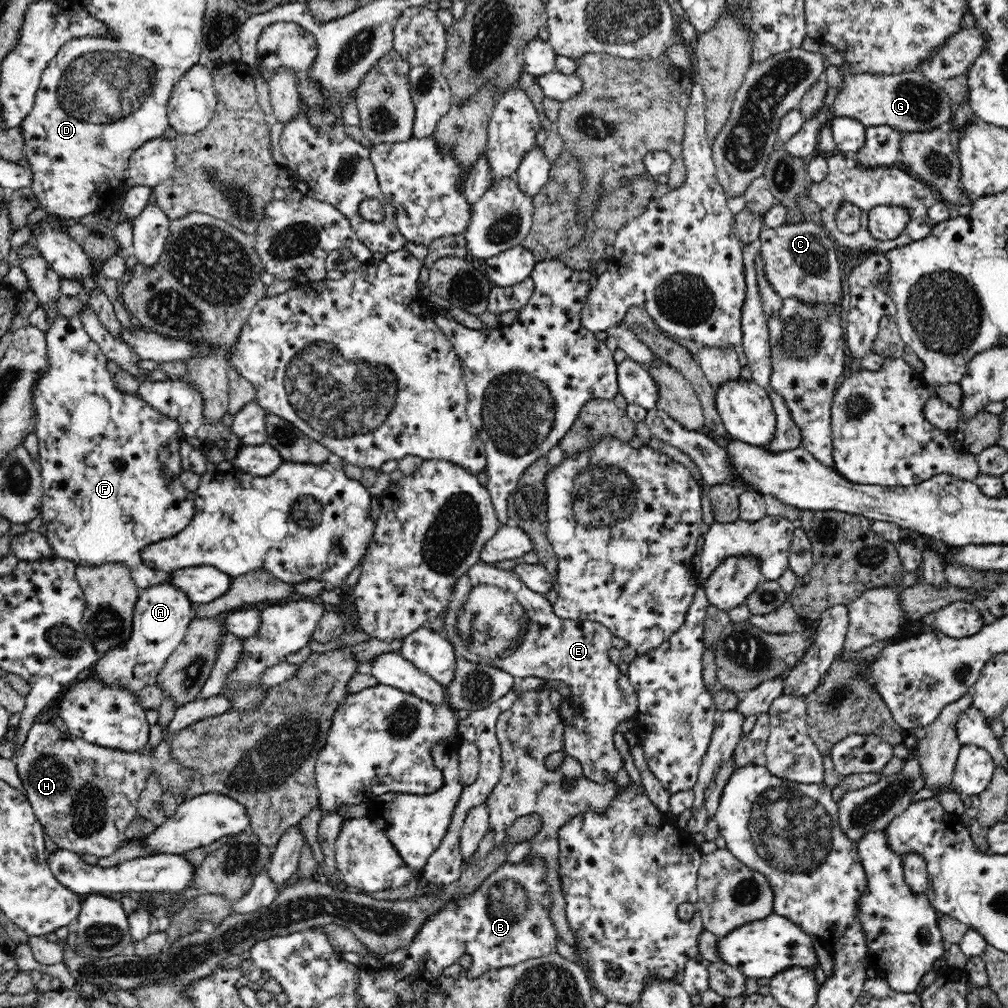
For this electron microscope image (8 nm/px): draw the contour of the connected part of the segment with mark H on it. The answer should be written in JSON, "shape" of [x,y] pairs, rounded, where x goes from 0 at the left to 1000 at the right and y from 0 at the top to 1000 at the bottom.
{"shape":[[[220,687],[217,690],[206,694],[192,694],[176,701],[171,714],[161,722],[160,734],[153,742],[147,744],[131,744],[123,746],[118,742],[107,742],[98,738],[91,738],[81,732],[66,727],[60,727],[52,718],[34,718],[27,726],[25,737],[22,738],[14,750],[17,768],[22,777],[28,796],[31,798],[37,813],[44,820],[45,827],[54,834],[57,841],[80,847],[93,847],[96,850],[111,849],[121,837],[127,834],[125,821],[131,813],[138,810],[137,792],[144,782],[148,770],[155,770],[161,786],[168,786],[175,791],[181,790],[181,796],[188,791],[184,786],[189,781],[189,774],[193,773],[190,766],[183,762],[170,747],[170,734],[178,723],[185,722],[193,716],[206,711],[222,708],[232,698],[232,691]]]}

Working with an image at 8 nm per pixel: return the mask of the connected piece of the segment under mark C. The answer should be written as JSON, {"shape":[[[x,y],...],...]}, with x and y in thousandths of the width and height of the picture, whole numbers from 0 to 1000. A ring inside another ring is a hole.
{"shape":[[[797,219],[778,222],[773,226],[758,224],[754,228],[754,257],[758,261],[758,273],[772,294],[787,294],[796,300],[825,302],[834,300],[835,266],[829,252],[831,243],[813,223]]]}

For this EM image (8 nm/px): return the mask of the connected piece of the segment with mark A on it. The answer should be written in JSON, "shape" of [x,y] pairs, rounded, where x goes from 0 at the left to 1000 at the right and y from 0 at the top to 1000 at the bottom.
{"shape":[[[162,578],[144,586],[140,585],[132,607],[132,623],[129,634],[120,641],[113,641],[99,650],[91,662],[83,668],[95,678],[113,683],[117,681],[133,688],[136,692],[145,681],[153,677],[163,663],[165,654],[185,631],[188,620],[193,612],[193,601],[187,591],[167,578]]]}

